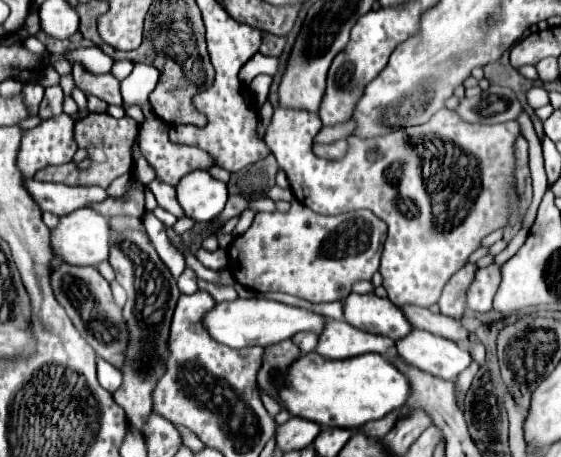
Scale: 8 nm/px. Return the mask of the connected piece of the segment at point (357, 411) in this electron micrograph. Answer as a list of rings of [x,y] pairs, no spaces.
[[[313,351],[301,355],[299,361],[291,365],[281,401],[291,415],[313,419],[319,425],[359,429],[369,421],[383,419],[391,411],[405,407],[409,395],[409,379],[379,353],[365,353],[347,361],[327,361]]]

